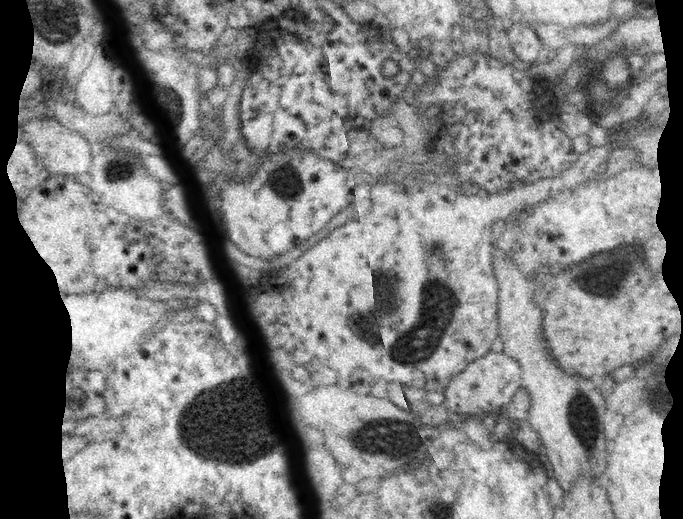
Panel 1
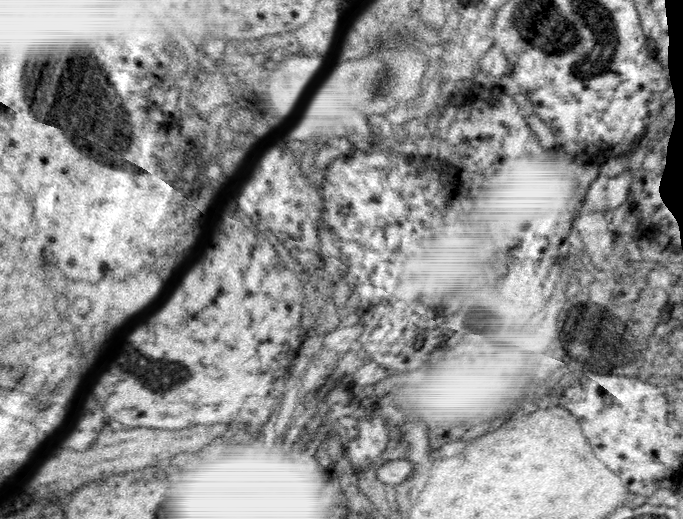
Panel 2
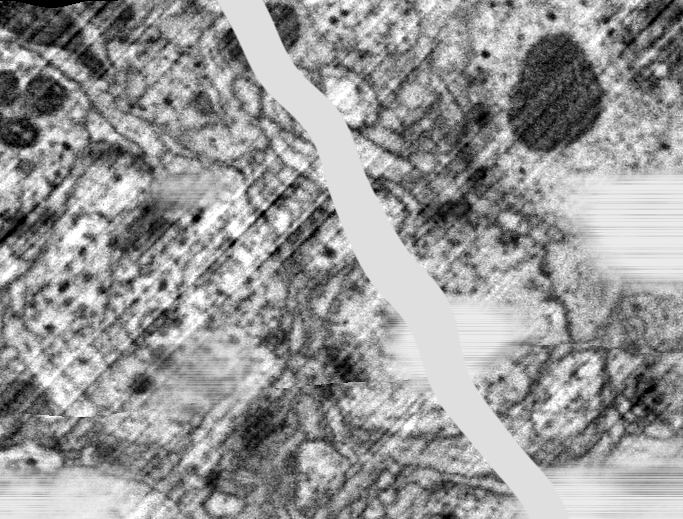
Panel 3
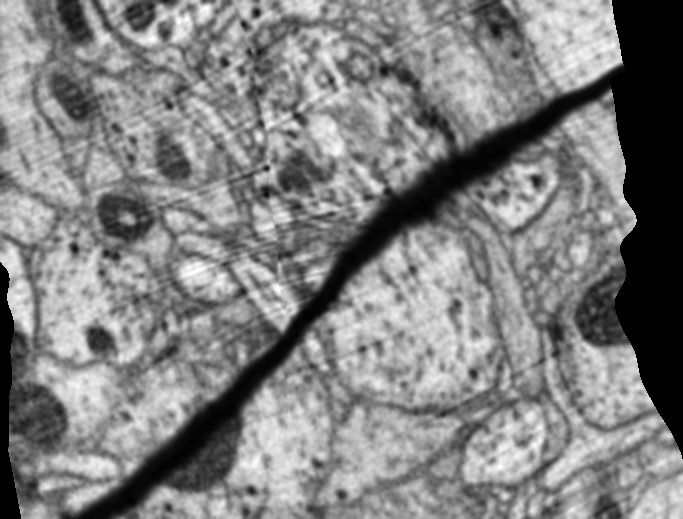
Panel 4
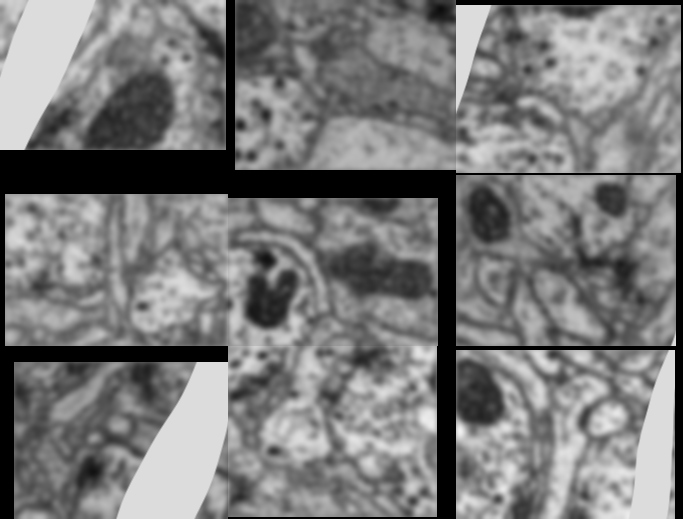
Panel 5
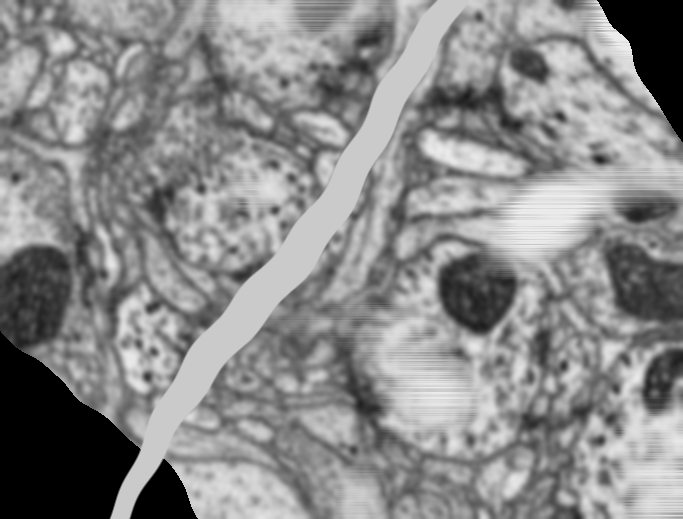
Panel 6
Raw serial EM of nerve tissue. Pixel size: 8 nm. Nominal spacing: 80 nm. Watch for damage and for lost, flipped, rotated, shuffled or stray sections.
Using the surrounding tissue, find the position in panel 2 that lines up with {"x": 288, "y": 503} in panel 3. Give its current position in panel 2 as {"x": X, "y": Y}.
{"x": 329, "y": 475}

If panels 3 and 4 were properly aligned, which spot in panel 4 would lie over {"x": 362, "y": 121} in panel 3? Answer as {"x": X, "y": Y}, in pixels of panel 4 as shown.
{"x": 222, "y": 287}

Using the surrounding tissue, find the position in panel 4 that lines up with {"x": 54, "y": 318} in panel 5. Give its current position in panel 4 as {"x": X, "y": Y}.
{"x": 514, "y": 322}

